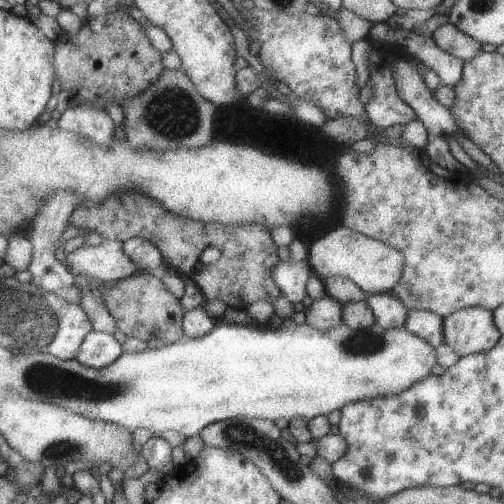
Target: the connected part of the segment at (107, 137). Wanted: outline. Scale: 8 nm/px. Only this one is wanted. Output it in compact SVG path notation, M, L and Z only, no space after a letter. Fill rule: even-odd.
M73 103L59 118L57 127L88 136L100 146L110 146L114 138L114 121L106 108L96 108L88 104Z

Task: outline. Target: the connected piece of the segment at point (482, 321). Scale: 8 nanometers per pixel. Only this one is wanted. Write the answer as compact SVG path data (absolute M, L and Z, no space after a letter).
M471 306L457 310L445 316L442 324L445 344L457 354L458 358L494 348L502 335L498 328L496 328L496 324L494 324L492 311L481 306Z

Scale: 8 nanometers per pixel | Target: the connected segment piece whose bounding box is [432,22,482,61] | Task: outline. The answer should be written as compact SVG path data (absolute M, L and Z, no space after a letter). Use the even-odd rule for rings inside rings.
M446 22L432 35L435 44L442 50L453 54L462 60L470 60L482 51L482 43L460 32L454 24Z

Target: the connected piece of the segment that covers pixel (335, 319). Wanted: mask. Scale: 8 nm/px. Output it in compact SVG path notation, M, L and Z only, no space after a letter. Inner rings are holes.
M327 294L320 300L313 300L312 305L305 308L303 312L306 314L306 321L310 326L325 331L343 323L342 307L343 305L338 300Z

